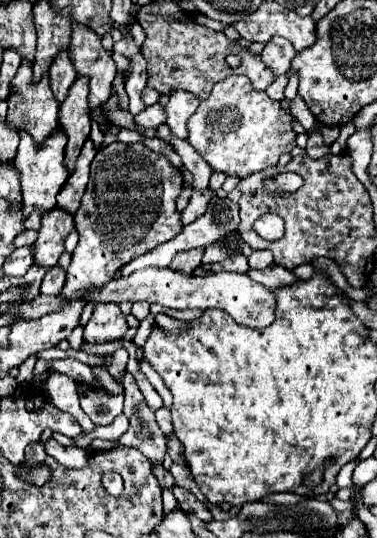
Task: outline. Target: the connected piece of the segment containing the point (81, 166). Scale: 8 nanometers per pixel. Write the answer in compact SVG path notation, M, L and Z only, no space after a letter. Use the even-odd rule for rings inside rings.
M88 139L84 143L84 147L82 147L82 153L80 153L78 161L76 161L74 173L68 177L66 185L58 193L56 207L64 209L70 215L74 215L76 209L80 207L80 199L82 199L84 189L86 189L86 183L88 183L88 167L90 167L90 161L94 159L94 155L96 155L96 149L94 149L92 141Z

